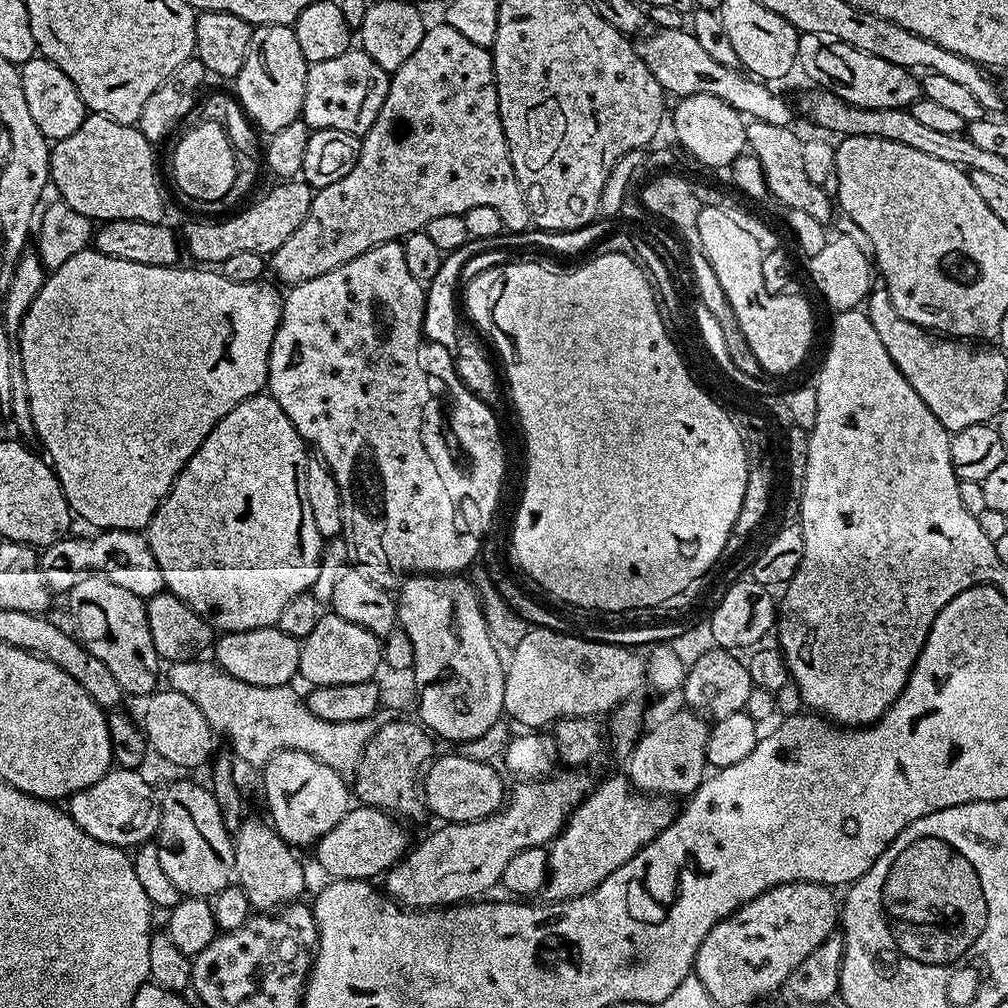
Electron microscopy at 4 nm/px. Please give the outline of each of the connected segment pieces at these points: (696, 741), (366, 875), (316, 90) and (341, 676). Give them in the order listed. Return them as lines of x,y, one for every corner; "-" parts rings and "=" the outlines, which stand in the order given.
683,710
684,712
672,712
653,732
645,731
632,748
632,755
627,757
627,779
631,787
640,794
653,796
667,796
669,798
687,798
696,791
697,786
704,781
706,769
709,767
706,758
706,742
708,741
709,721
699,711
=
349,807
342,822
338,822
330,834
316,841
316,860
322,871
329,872
329,877
337,880
371,881
376,878
372,876
383,877
410,851
408,832
403,826
391,812
384,812
381,808
=
350,50
326,62
309,64
306,74
306,94
302,119
309,128
346,130
346,134
363,137
374,126
382,102
386,102
390,74
362,50
=
331,614
321,615
318,626
300,645
300,671
312,686
342,686
346,682
366,682
373,679
375,670
382,661
381,637
370,634
346,618

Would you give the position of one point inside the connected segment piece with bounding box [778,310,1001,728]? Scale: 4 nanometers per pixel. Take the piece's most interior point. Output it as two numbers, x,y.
886,544

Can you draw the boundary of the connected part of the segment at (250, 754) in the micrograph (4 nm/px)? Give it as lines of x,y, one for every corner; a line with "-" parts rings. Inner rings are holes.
197,658
171,663
167,685
171,691
185,694
194,702
215,733
228,737
229,747
239,761
244,760
257,768
265,766
273,754
292,749
317,758
344,779
353,779
370,738
400,716
398,710
383,707
370,718
356,722
324,722
310,713
293,685
254,686
226,674
218,664
207,660

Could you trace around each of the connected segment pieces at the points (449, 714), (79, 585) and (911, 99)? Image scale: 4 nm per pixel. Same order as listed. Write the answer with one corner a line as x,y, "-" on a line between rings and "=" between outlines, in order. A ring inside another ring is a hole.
413,574
403,581
404,589
396,600
396,614
399,627
403,628
406,634
410,634
410,642
414,642
414,662
412,663
413,674
416,676
416,690
418,693
418,709
420,708
419,723
423,724
433,737
444,740
476,740
484,736
496,723
500,716
505,715
504,711
504,673
506,671
505,661
500,661
498,645
492,639
491,632
487,628
486,618
480,605
480,595
473,587
472,582
460,574
450,576
430,576
427,574
=
89,574
77,579
76,584
66,594
66,600
68,600
68,616
72,619
71,627
74,629
76,639
82,647
90,650
90,654
94,654
94,658
106,662
110,674
118,678
120,689
129,697
141,696
141,698
147,698
157,691
156,675
160,672
162,661
160,655
154,650
154,638
150,638
148,605
143,599
130,594
130,590
118,586
118,582
112,582
110,578
=
809,32
803,33
798,42
798,54
796,55
798,61
799,71
804,71
813,81
813,85
819,86
824,89
825,92
833,92
838,98
842,98
846,102
850,102
854,106
859,108
906,108
911,109
914,102
918,102
922,95
922,80
919,75
911,68
903,68
902,66
894,66
894,62
885,62
883,58
874,58
874,54
862,54
862,50
854,50
854,46
842,43
841,40
835,38
825,38
818,34
810,34

